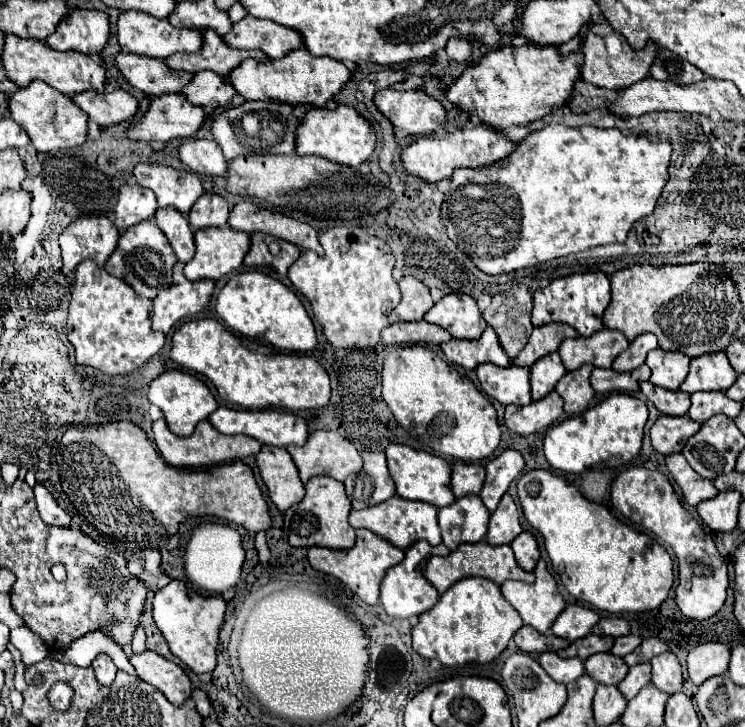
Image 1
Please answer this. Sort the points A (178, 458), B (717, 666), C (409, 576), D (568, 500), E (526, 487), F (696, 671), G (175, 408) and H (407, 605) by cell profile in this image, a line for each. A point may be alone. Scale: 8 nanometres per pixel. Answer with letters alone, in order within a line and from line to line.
A
B F
C H
D E
G

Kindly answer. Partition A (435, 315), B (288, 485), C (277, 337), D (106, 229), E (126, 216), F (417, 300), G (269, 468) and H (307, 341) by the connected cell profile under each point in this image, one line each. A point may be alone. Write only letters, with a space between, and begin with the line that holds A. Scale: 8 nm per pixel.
A
B G
C H
D
E
F

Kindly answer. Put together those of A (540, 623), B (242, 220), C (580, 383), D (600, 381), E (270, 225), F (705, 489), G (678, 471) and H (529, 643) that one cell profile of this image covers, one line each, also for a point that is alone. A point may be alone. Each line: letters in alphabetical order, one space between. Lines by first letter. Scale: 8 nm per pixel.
A
B E
C
D
F G
H

